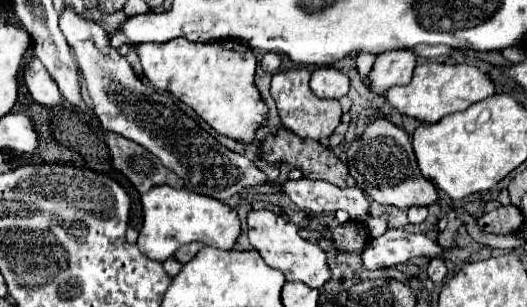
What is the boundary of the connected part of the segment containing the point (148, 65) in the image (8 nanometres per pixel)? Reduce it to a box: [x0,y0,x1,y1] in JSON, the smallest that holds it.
[134,38,268,144]

